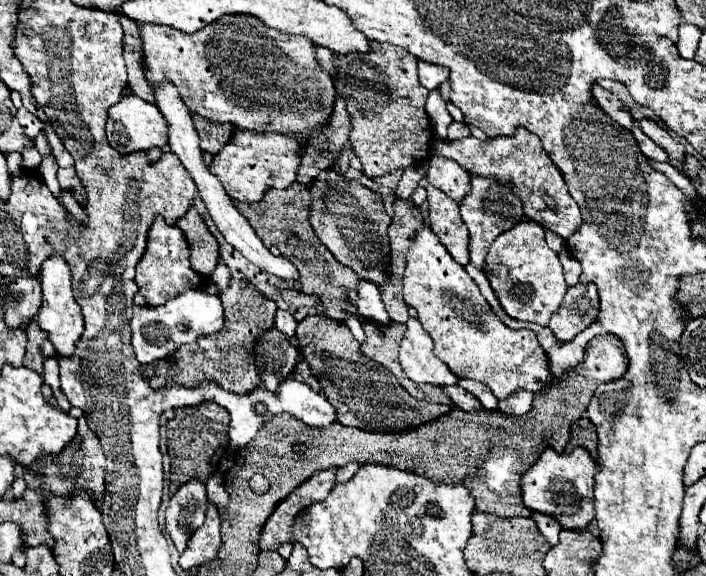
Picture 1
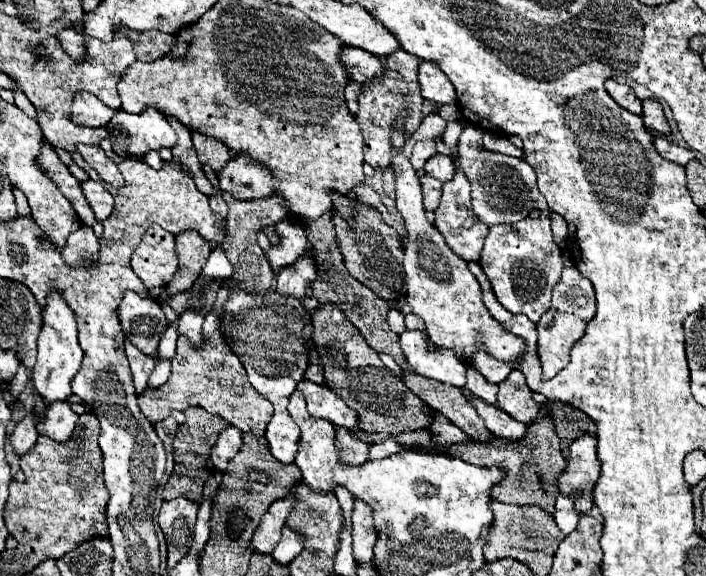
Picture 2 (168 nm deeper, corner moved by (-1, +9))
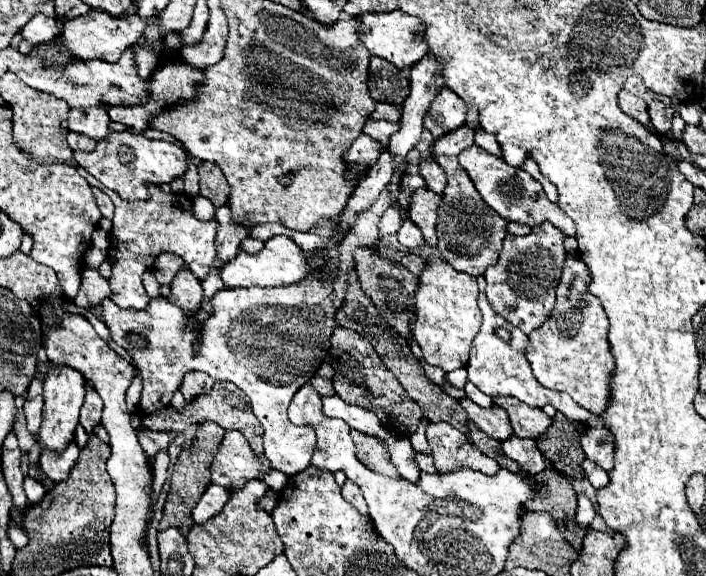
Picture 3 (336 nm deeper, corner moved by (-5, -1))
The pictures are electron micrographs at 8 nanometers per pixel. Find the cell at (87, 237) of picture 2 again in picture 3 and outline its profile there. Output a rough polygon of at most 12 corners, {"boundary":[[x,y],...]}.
{"boundary":[[83,268],[73,304],[101,304],[111,298],[109,282],[97,270]]}

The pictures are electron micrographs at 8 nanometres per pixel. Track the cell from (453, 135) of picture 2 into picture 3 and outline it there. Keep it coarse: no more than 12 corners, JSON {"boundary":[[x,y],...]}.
{"boundary":[[457,156],[437,210],[443,260],[481,276],[499,260],[507,220],[483,202]]}

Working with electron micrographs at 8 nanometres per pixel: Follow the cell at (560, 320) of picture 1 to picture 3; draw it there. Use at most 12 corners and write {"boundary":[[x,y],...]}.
{"boundary":[[569,254],[553,314],[529,334],[537,382],[599,416],[609,318]]}

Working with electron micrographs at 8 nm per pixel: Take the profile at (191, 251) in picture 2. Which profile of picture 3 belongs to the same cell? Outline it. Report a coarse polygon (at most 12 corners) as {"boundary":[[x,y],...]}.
{"boundary":[[189,268],[171,282],[167,302],[195,316],[203,288]]}

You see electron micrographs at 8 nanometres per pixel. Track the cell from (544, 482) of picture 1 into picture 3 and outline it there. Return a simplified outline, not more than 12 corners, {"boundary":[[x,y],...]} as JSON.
{"boundary":[[607,426],[589,428],[583,452],[603,470],[613,468],[615,438]]}

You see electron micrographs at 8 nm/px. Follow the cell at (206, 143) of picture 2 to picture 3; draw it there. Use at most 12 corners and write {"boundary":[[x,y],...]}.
{"boundary":[[199,162],[201,196],[225,206],[229,186],[213,162]]}

